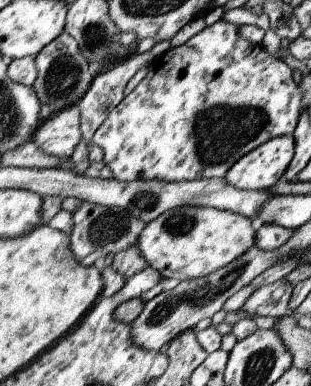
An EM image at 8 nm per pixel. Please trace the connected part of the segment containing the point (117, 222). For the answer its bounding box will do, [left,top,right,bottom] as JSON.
[70,202,145,266]

